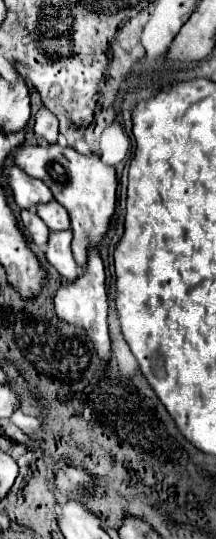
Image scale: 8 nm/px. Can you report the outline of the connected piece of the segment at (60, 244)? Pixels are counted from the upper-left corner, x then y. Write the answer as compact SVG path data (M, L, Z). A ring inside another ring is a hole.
M58 231L58 233L50 233L48 237L48 245L46 245L46 259L48 263L66 279L66 281L74 281L80 275L80 267L74 261L72 249L70 249L70 241L72 241L72 231Z

